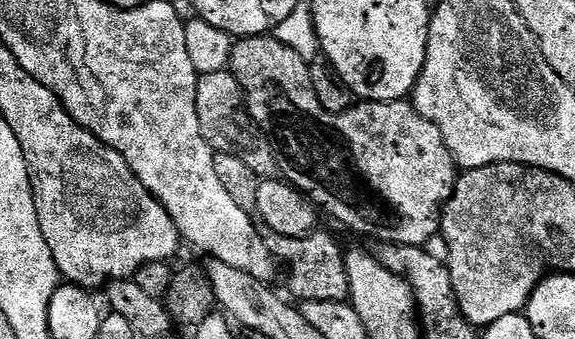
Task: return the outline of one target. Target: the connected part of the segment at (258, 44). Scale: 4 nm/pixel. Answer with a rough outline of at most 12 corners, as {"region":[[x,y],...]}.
{"region":[[272,34],[228,71],[279,172],[381,244],[441,230],[459,169],[405,100],[319,106]]}

